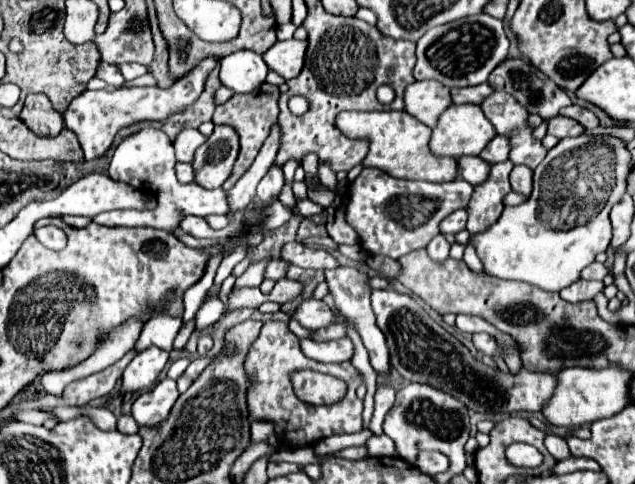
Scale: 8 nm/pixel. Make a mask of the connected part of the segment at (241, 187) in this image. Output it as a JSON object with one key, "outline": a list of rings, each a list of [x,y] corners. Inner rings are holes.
{"outline":[[[272,124],[270,136],[266,138],[264,146],[260,148],[256,160],[252,162],[252,166],[238,178],[238,182],[226,192],[226,200],[230,204],[230,214],[234,216],[236,212],[244,210],[254,198],[256,198],[256,186],[260,182],[260,178],[266,174],[266,170],[270,168],[270,164],[274,162],[274,156],[278,154],[278,144],[280,144],[280,128],[278,124]]]}

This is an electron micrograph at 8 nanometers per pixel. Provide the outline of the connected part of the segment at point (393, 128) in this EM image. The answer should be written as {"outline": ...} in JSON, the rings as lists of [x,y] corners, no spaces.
{"outline":[[[340,112],[336,124],[348,138],[370,140],[370,152],[362,162],[364,166],[380,168],[394,178],[426,182],[450,182],[458,174],[458,162],[454,158],[438,158],[430,152],[430,128],[408,112]]]}

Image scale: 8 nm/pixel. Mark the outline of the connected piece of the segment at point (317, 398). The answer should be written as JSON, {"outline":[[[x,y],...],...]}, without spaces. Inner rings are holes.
{"outline":[[[314,370],[296,371],[291,380],[295,394],[308,404],[334,404],[346,394],[342,380]]]}

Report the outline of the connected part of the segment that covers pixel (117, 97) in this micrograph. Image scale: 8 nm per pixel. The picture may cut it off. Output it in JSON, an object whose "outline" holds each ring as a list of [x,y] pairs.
{"outline":[[[206,58],[206,60],[198,62],[190,74],[178,78],[166,90],[162,90],[158,86],[154,86],[154,88],[124,88],[122,86],[122,88],[98,90],[98,92],[88,90],[70,102],[68,110],[64,112],[64,124],[68,130],[72,130],[78,136],[82,150],[86,154],[86,160],[102,158],[106,154],[106,150],[112,146],[118,130],[144,122],[144,120],[164,122],[166,118],[170,118],[178,112],[184,112],[188,106],[192,106],[198,100],[198,96],[202,94],[204,82],[216,64],[218,64],[218,60],[214,60],[214,58]]]}

